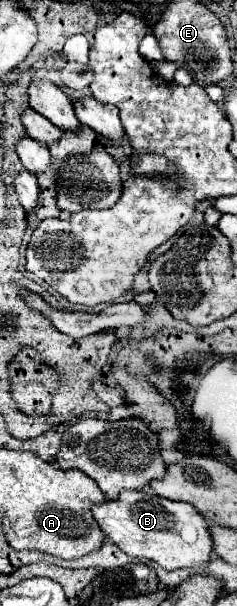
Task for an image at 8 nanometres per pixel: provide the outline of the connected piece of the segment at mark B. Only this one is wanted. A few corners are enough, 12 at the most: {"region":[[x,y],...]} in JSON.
{"region":[[121,491],[91,511],[121,551],[163,569],[213,557],[203,513]]}

